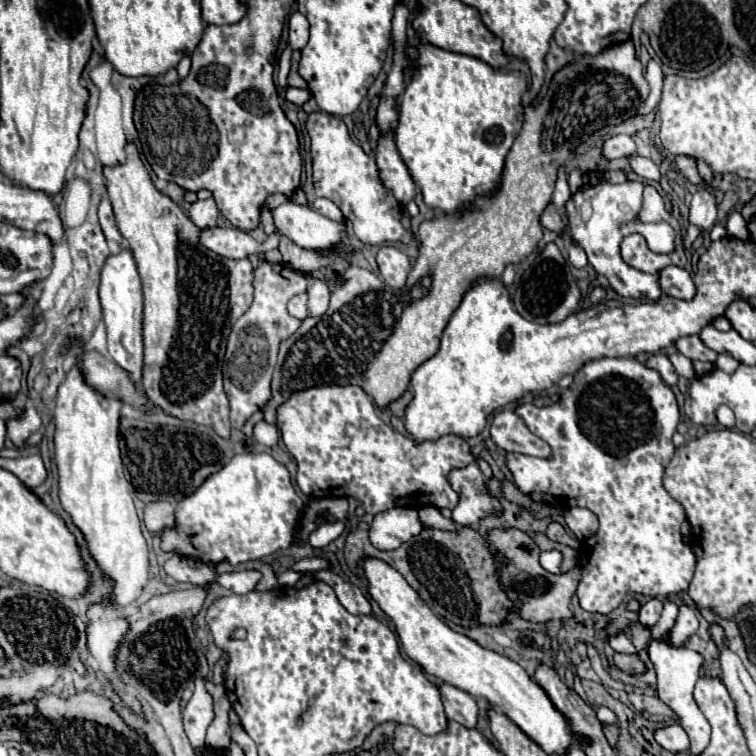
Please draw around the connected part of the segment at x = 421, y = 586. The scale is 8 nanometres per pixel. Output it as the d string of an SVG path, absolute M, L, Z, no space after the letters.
M361 522L353 532L347 534L345 540L345 560L349 568L363 578L361 558L373 556L385 560L389 566L397 568L411 588L433 608L435 614L451 620L459 626L493 626L495 624L495 604L497 604L497 620L505 620L509 616L511 604L501 584L497 582L497 556L493 556L485 548L485 540L481 534L471 528L461 528L457 532L441 532L433 528L425 528L417 538L401 544L397 550L379 552L369 542L369 524Z

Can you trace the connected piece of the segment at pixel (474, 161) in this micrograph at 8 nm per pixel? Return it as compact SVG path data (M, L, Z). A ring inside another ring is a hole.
M417 38L411 44L419 50L419 60L399 104L399 124L395 130L397 150L419 186L425 204L445 214L457 214L465 202L491 196L499 190L507 152L523 126L521 96L527 90L527 80L519 72L493 70L479 58L419 44Z

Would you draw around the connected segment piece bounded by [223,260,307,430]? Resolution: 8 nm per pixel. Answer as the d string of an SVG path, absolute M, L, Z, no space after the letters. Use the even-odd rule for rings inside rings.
M261 262L255 270L255 300L251 308L237 320L229 334L227 352L225 352L225 364L223 364L223 382L225 382L225 394L229 398L231 406L231 426L243 428L245 420L261 410L269 396L271 396L271 374L277 360L277 350L281 340L293 336L297 328L301 326L301 320L293 318L287 312L287 302L295 296L307 290L305 274L295 272L293 268L285 268L285 264L269 264Z

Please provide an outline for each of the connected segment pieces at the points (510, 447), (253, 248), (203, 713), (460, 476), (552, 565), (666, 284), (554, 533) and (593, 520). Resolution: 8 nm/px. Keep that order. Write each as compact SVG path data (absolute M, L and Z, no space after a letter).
M509 408L495 414L491 422L491 440L507 452L519 452L519 454L529 454L537 458L551 458L549 444L537 438L525 426L523 418Z
M205 228L201 232L201 244L223 258L249 258L251 254L265 252L265 242L253 240L249 232L241 232L239 228Z
M195 680L195 690L191 700L185 704L183 708L183 724L185 724L185 732L189 742L193 744L193 748L201 748L203 740L205 740L205 730L207 726L215 720L215 712L213 712L213 698L211 694L205 690L205 682L203 680Z
M477 464L451 470L449 482L459 494L459 504L453 508L455 524L473 526L485 516L499 516L500 510L503 510L500 502L490 494Z
M549 550L549 552L541 552L539 556L539 564L551 572L551 574L559 574L559 566L561 566L561 560L563 560L563 554L559 550Z
M667 266L661 274L661 288L667 296L671 298L681 298L681 300L691 300L695 296L695 284L693 284L693 276L679 268L679 266Z
M551 522L551 524L547 526L547 536L549 536L551 540L555 540L555 542L559 542L559 544L567 544L567 546L571 546L571 548L575 550L579 550L581 547L581 543L577 542L573 536L569 536L567 530L565 530L559 522Z
M579 506L565 510L565 522L577 540L585 540L585 538L593 536L593 532L597 532L597 528L599 528L597 516L591 510L579 508Z

